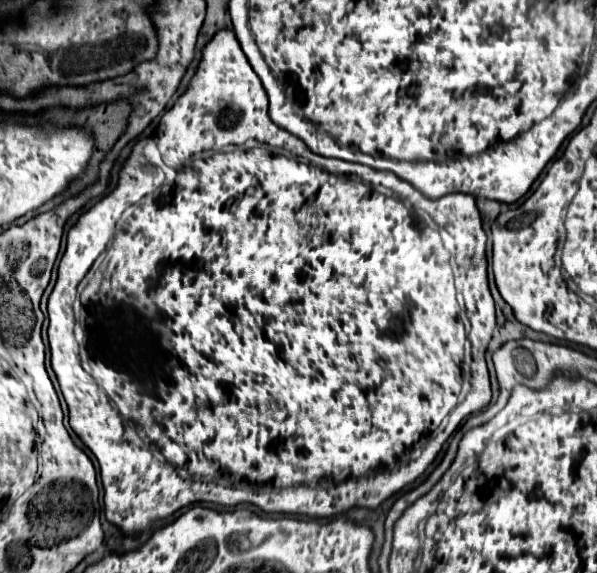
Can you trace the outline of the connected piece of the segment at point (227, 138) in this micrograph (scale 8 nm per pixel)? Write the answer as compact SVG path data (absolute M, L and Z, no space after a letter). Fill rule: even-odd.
M218 30L212 40L202 48L202 60L186 88L186 92L174 102L174 106L162 116L160 124L158 124L158 130L156 130L156 148L160 150L160 156L164 160L166 166L174 168L176 170L176 178L172 182L172 186L162 186L166 176L160 168L152 166L144 156L142 156L142 148L144 144L134 144L132 148L132 154L130 158L124 162L124 166L120 168L120 174L118 174L118 184L116 188L106 194L102 200L98 200L90 210L86 210L78 222L70 228L68 232L68 238L66 238L66 252L58 264L58 280L56 280L56 286L48 298L48 318L50 318L50 326L48 326L48 338L50 338L50 350L52 350L52 368L58 376L58 382L60 382L60 388L62 388L62 394L68 402L68 410L70 410L70 426L72 430L78 434L78 438L86 444L86 448L90 448L90 452L96 456L98 464L100 464L100 478L102 478L102 486L104 486L104 514L106 514L106 520L114 526L118 526L122 530L124 536L128 538L136 538L138 534L146 532L154 520L160 520L160 518L168 518L172 516L176 510L184 508L184 506L190 506L194 502L210 502L210 504L218 504L218 506L238 506L242 502L248 502L248 504L254 504L258 506L262 512L278 512L278 514L306 514L310 518L330 518L330 516L336 516L336 514L344 514L348 512L352 506L358 506L358 508L378 508L386 498L390 498L392 494L400 492L406 484L414 482L418 476L424 474L424 470L434 462L436 454L440 452L442 444L446 442L446 438L450 437L450 434L457 430L460 426L460 422L486 408L490 404L490 378L488 378L488 368L486 368L486 360L484 360L484 352L486 352L486 346L490 342L490 336L492 336L492 330L496 328L496 316L494 316L494 300L492 300L492 294L488 290L488 273L487 273L487 259L486 259L486 234L482 230L482 218L480 218L480 212L476 208L476 198L470 196L470 194L448 194L440 200L434 200L430 202L426 196L422 196L412 184L400 180L396 174L392 172L378 172L378 170L372 170L368 166L360 166L360 164L352 164L352 162L342 162L342 160L336 160L336 158L324 158L324 156L318 156L314 154L304 142L300 142L296 136L292 136L290 132L282 130L280 126L272 124L270 116L268 116L268 98L266 98L266 92L264 88L260 88L260 80L256 80L256 74L252 72L248 60L244 60L244 52L240 52L240 44L234 36L232 30ZM124 208L130 208L130 216L124 218L122 222L122 228L115 232L116 220L120 218L120 212L124 214ZM106 250L106 258L104 258L104 270L102 272L96 272L98 276L92 278L90 286L94 286L94 290L90 290L88 286L88 308L84 306L80 301L80 294L83 289L88 285L86 281L87 275L96 258L100 256ZM88 310L88 329L82 327L79 324L79 313L80 311ZM80 337L88 341L88 348L94 350L96 354L100 354L102 362L95 360L91 357L86 349L79 347L78 339ZM178 468L186 470L190 478L182 478L178 474Z

